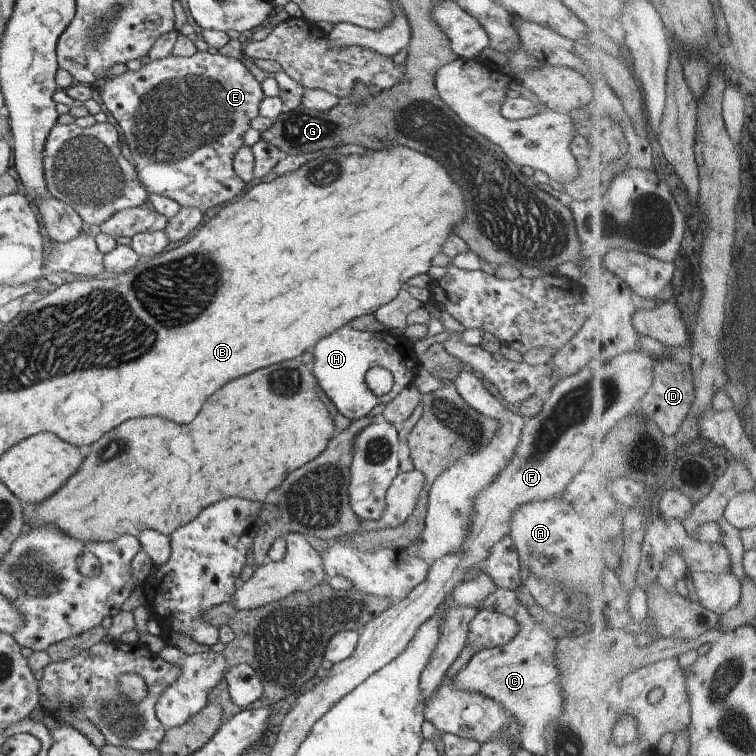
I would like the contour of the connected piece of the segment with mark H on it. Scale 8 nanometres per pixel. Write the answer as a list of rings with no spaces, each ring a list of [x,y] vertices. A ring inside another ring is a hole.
[[[350,325],[338,328],[329,336],[318,340],[310,350],[314,361],[310,365],[318,386],[342,414],[350,420],[366,417],[376,406],[388,405],[404,388],[412,386],[422,368],[417,354],[405,336],[392,336],[388,332],[360,332]],[[382,366],[393,375],[393,388],[388,395],[376,397],[365,384],[370,368]]]

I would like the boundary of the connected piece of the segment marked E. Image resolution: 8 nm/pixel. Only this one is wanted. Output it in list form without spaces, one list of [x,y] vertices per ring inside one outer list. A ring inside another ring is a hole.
[[[216,51],[196,52],[190,58],[180,58],[169,55],[167,57],[150,60],[150,63],[144,64],[138,71],[127,71],[120,76],[110,76],[106,78],[104,86],[99,90],[100,96],[106,110],[112,114],[118,126],[120,126],[122,139],[126,142],[132,152],[132,160],[138,174],[138,180],[142,182],[146,192],[149,194],[160,194],[161,196],[174,200],[180,207],[198,208],[202,213],[220,206],[224,202],[231,202],[240,197],[244,192],[245,183],[238,178],[238,174],[233,170],[233,161],[236,152],[243,146],[244,134],[250,129],[250,122],[256,116],[259,116],[258,106],[264,97],[260,82],[254,78],[252,72],[242,63],[243,58],[228,58]]]

